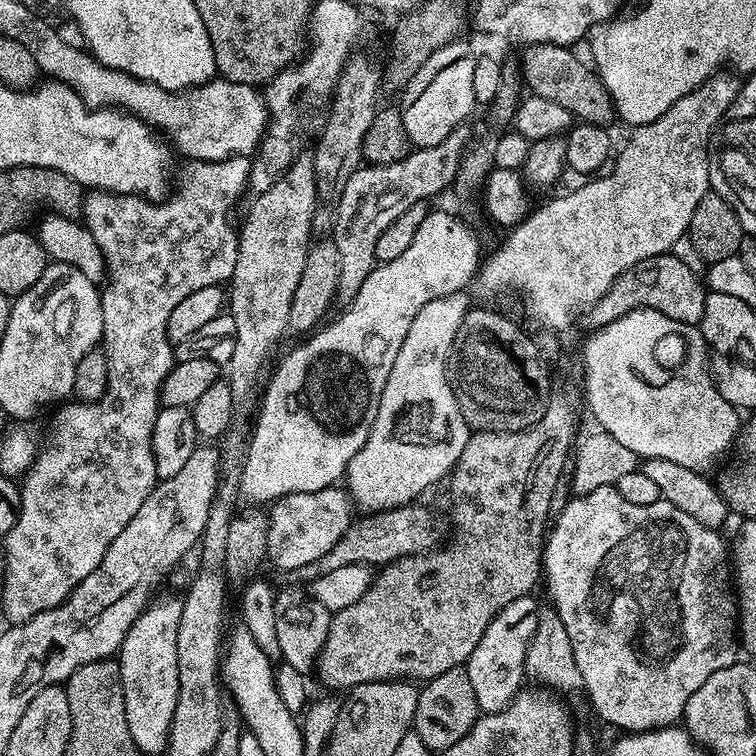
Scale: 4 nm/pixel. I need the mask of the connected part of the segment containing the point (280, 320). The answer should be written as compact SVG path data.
M297 155L291 166L270 186L270 190L259 193L256 201L248 208L248 217L238 228L240 245L238 246L238 262L234 266L234 274L230 281L230 315L234 318L234 349L226 365L226 381L231 390L234 406L233 421L238 427L245 424L253 415L256 404L256 386L262 370L269 360L276 344L289 331L290 302L294 298L294 290L298 290L298 281L302 278L302 270L306 270L308 250L313 243L312 219L316 216L316 183L314 182L314 166L311 155Z

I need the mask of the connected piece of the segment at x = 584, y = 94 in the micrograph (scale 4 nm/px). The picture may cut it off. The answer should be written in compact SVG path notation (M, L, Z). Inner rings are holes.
M529 44L523 52L524 57L518 60L518 71L531 95L558 102L558 106L563 106L577 121L586 124L608 126L611 120L617 119L612 95L600 81L599 75L587 63L584 65L572 48L563 48L557 44Z

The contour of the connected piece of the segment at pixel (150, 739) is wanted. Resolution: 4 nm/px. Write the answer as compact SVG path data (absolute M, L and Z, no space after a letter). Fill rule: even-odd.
M168 596L165 600L149 603L140 617L130 626L118 653L120 681L126 700L126 722L130 738L141 753L163 753L168 746L168 731L174 718L174 706L178 704L178 622L182 618L183 599Z

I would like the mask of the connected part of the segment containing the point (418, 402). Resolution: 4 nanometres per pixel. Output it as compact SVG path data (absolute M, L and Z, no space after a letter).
M463 290L434 298L419 310L414 322L410 323L410 330L402 342L402 350L398 350L398 358L394 358L390 378L386 378L386 390L382 390L378 414L374 418L374 426L370 426L368 440L348 463L346 491L353 505L357 509L365 508L365 513L385 512L388 508L419 501L420 495L431 484L438 483L440 479L441 483L451 473L466 446L470 429L462 418L462 410L458 410L458 402L448 380L448 354L452 351L458 326L462 326L462 318L470 307L467 294Z

